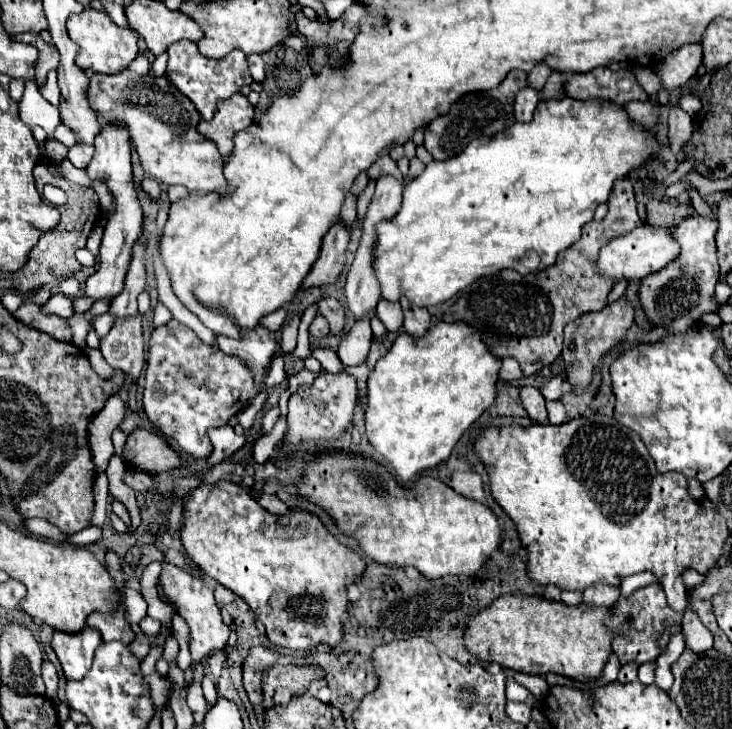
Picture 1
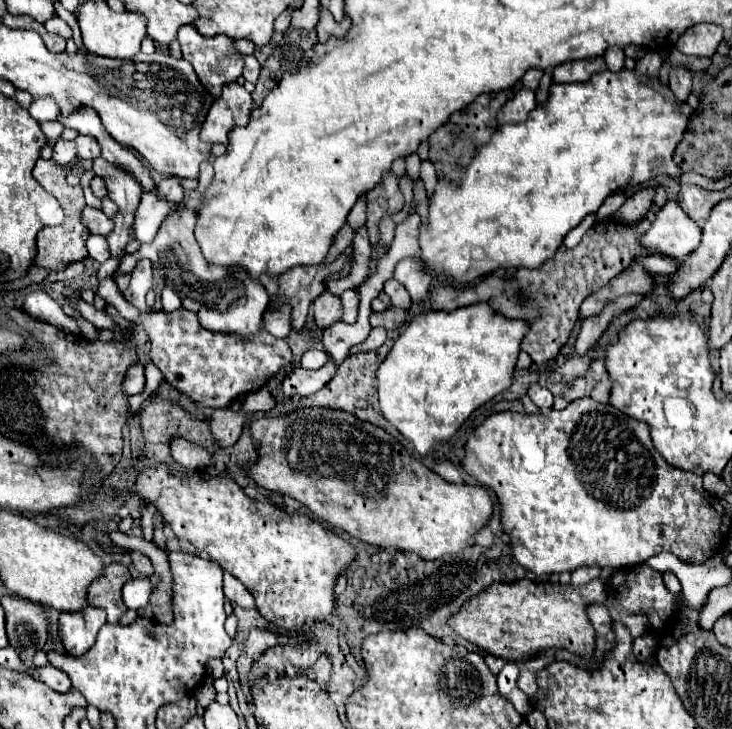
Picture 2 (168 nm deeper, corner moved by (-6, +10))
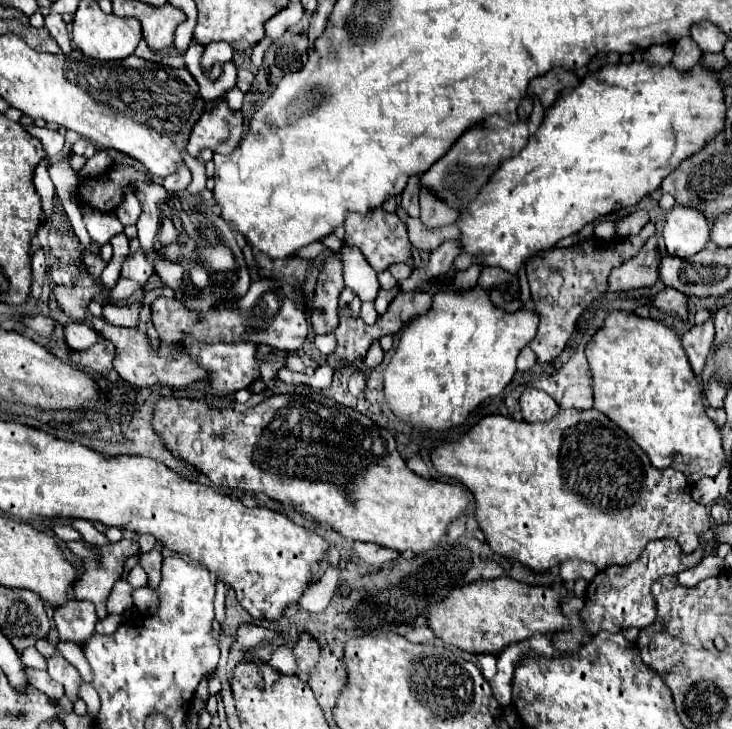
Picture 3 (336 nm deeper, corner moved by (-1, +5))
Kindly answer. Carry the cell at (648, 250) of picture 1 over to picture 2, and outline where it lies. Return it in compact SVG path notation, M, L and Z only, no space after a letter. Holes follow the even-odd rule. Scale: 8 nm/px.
M673 200L657 212L655 222L645 236L641 236L641 246L647 252L677 256L677 260L685 260L691 252L695 252L699 242L701 226L691 220Z

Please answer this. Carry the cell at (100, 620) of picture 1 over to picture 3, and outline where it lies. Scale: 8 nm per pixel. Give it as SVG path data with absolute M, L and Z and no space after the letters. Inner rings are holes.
M118 541L108 547L100 547L102 557L98 561L86 559L84 575L74 583L74 597L78 601L92 601L96 605L96 613L100 619L108 615L106 599L112 591L112 585L122 577L124 561L130 555L140 551L138 541Z

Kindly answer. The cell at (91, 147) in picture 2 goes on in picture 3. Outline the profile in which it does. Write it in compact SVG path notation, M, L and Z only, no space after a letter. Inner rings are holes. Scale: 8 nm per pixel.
M78 139L74 145L72 145L72 151L76 153L76 155L82 155L82 157L86 157L86 159L90 159L94 153L96 153L96 147L94 147L94 143L92 141L88 141L88 139Z

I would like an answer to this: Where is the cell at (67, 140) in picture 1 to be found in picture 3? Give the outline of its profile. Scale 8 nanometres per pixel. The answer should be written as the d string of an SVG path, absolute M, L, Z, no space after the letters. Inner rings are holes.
M32 127L32 135L42 141L46 157L56 157L62 153L66 141L64 141L64 135L60 135L58 131L50 131L46 127Z

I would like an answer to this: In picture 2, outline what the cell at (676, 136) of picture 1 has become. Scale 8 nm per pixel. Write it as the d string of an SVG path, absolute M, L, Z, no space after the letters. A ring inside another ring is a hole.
M673 66L669 72L669 88L677 100L685 102L691 92L691 70L685 66Z

